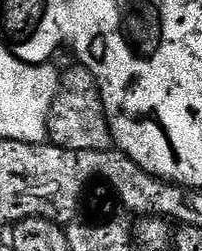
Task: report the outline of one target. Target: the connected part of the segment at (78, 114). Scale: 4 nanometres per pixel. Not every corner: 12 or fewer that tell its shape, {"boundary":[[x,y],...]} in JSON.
{"boundary":[[66,61],[50,108],[56,145],[114,145],[99,80]]}

